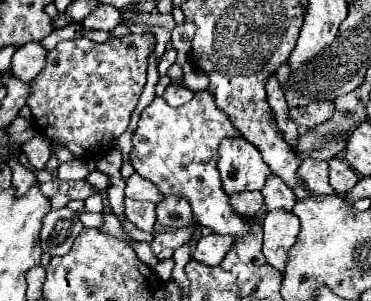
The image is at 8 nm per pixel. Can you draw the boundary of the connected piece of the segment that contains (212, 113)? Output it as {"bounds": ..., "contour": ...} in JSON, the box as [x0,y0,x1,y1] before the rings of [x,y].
{"bounds":[131,90,249,236],"contour":[[[207,90],[197,92],[191,102],[171,108],[163,98],[155,98],[141,114],[137,132],[133,136],[131,164],[137,174],[151,180],[163,196],[183,196],[193,208],[195,222],[211,228],[215,234],[241,236],[249,232],[245,220],[229,206],[229,198],[221,188],[217,170],[219,144],[223,138],[239,136],[233,122],[215,106],[215,100]]]}

